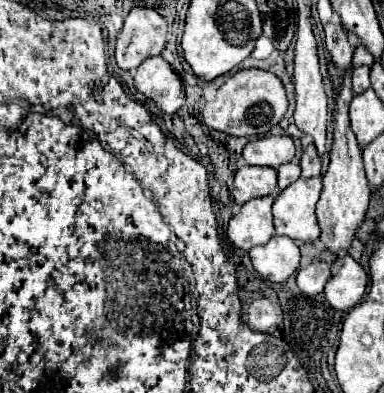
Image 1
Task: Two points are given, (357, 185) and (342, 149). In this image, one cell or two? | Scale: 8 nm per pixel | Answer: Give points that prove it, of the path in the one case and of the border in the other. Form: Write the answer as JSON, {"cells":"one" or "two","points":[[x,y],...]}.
{"cells":"one","points":[[344,168]]}

